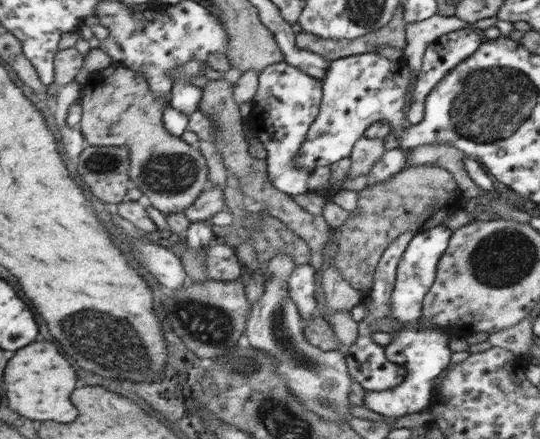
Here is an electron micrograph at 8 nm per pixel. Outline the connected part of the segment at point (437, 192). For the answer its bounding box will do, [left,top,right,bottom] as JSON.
[334,165,463,292]

